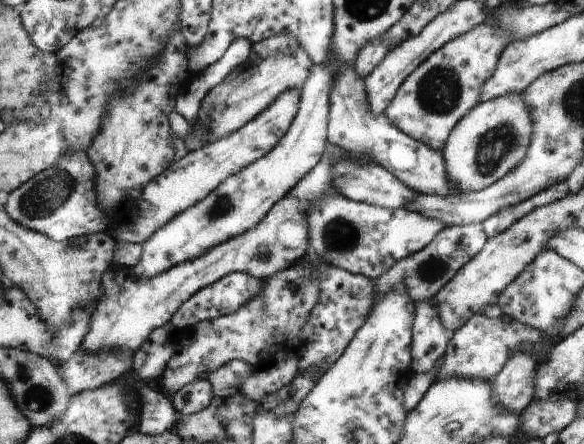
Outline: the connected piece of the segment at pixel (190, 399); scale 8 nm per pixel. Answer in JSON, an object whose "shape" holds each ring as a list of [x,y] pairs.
{"shape":[[[206,379],[186,384],[170,398],[178,415],[185,416],[206,409],[213,396],[211,383]]]}

